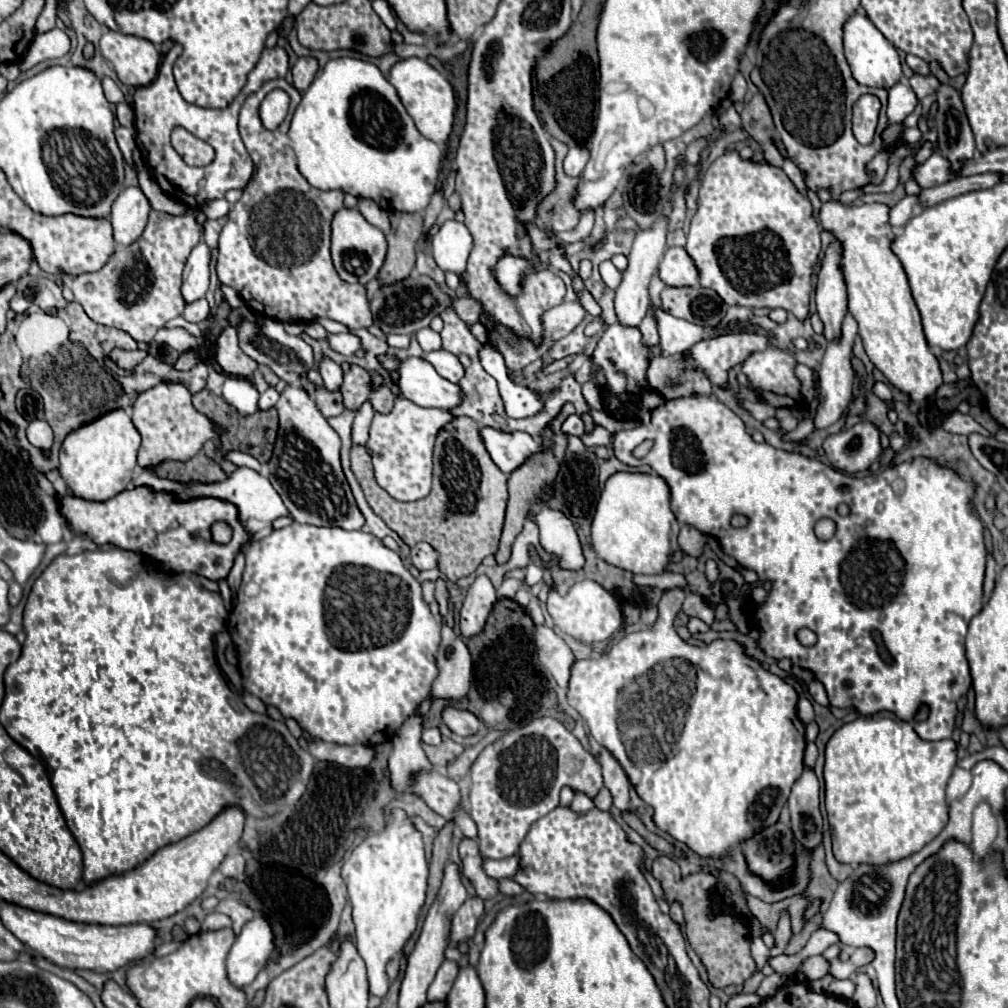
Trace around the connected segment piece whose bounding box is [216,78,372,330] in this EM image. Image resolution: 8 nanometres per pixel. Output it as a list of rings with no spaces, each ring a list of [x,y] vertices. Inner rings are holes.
[[[284,78],[266,82],[258,92],[250,94],[240,110],[240,136],[248,154],[254,160],[254,174],[244,188],[242,198],[236,202],[232,212],[228,214],[228,222],[220,232],[220,254],[218,254],[218,278],[222,284],[234,288],[246,304],[258,312],[260,316],[272,316],[276,320],[294,320],[294,322],[310,322],[316,316],[336,320],[350,330],[368,328],[372,324],[370,306],[366,298],[364,284],[348,284],[340,280],[338,272],[332,266],[330,258],[330,222],[336,210],[340,210],[344,192],[342,190],[318,190],[308,184],[308,180],[300,174],[294,150],[288,140],[288,126],[294,108],[300,102],[300,92],[290,86]],[[274,88],[282,88],[290,96],[290,110],[286,120],[276,130],[266,130],[260,122],[260,102]]]

